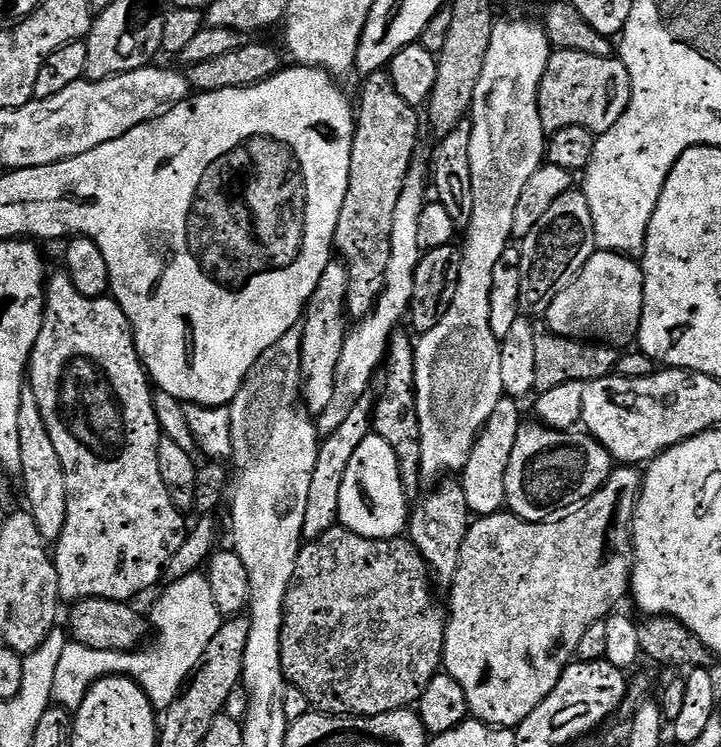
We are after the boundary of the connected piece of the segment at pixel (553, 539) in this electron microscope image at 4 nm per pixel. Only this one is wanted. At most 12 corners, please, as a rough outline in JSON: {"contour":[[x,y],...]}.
{"contour":[[620,466],[561,520],[468,529],[450,604],[473,717],[515,729],[630,592]]}

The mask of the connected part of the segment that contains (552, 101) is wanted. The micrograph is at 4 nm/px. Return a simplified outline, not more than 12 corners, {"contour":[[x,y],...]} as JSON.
{"contour":[[553,51],[542,108],[553,129],[603,134],[634,98],[608,54]]}

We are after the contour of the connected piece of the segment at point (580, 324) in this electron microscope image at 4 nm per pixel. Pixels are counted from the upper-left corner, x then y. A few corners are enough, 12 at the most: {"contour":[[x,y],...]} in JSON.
{"contour":[[598,250],[547,305],[558,336],[637,339],[644,272]]}

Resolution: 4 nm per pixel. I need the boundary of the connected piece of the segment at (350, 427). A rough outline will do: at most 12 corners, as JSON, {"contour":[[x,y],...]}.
{"contour":[[355,406],[321,451],[303,534],[337,525],[340,493],[356,449],[371,435],[374,410]]}

